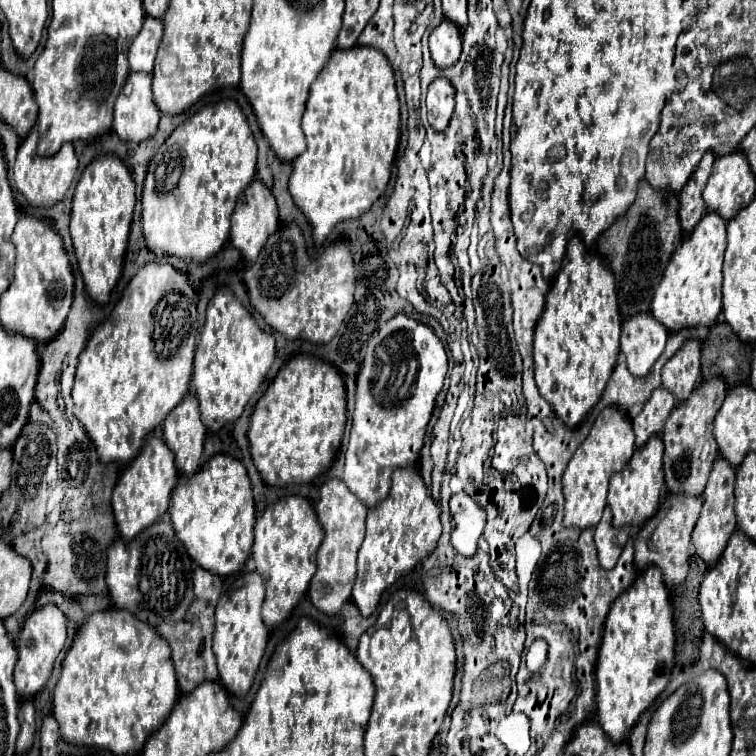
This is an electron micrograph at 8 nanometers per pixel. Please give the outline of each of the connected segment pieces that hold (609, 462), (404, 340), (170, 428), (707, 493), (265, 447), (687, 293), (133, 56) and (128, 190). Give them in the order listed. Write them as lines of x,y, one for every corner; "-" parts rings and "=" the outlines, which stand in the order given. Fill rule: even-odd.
607,407
593,423
587,439
579,445
579,449
573,453
565,473
563,473
563,495
565,495
565,517
563,523
567,527
591,527
601,521
605,501
607,501
607,489
609,489
609,477
615,471
621,471
623,465
629,461
631,453
635,451
635,437
633,429
629,425
629,417
617,407
=
403,313
391,317
379,331
369,339
365,359
357,373
357,391
355,391
355,411
349,437
349,449
345,453
345,475
343,481
347,487
367,505
375,507
389,493
389,477
395,467
409,467
417,461
423,447
423,437
427,423
435,405
435,397
443,387
447,373
447,353
439,337
425,323
419,323
=
189,393
163,421
163,439
175,453
175,463
181,473
193,475
199,469
205,433
199,401
=
719,457
713,463
707,487
703,491
703,509
701,509
701,517
693,529
693,545
695,545
695,553
697,557
701,557
707,565
713,565
713,561
717,561
717,553
721,553
721,545
725,545
725,541
729,541
729,533
735,531
735,513
733,513
733,485
735,485
735,469
729,465
729,461
725,461
723,457
=
295,355
283,363
263,397
257,401
249,425
251,457
269,485
311,483
329,469
345,429
345,385
341,373
315,355
=
707,211
691,233
687,233
681,245
673,251
669,265
663,273
661,283
655,289
651,313
669,331
695,325
713,325
721,311
721,283
723,283
723,253
727,247
725,239
725,219
=
147,15
139,35
133,39
133,43
129,47
129,67
131,67
131,71
145,71
145,73
153,71
153,59
155,59
161,35
163,35
161,19
=
111,153
95,157
85,167
77,183
73,195
69,231
79,261
79,269
85,281
85,289
99,303
107,303
109,293
121,275
133,207
135,207
135,181
127,165
117,155

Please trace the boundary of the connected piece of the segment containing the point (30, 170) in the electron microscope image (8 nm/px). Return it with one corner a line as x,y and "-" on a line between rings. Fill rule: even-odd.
33,127
27,133
25,141
21,141
21,145
19,145
17,161
13,167
13,181
15,181
15,187
25,195
25,199
31,205
47,207
47,205
53,205
63,199
63,195
67,193
67,189
75,177
75,171
77,171
77,157
75,157
73,143
65,143
51,157
41,157
41,155
37,155
37,127

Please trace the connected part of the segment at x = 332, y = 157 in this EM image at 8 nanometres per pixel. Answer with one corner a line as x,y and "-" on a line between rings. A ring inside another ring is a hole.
361,45
351,49
335,49
311,85
303,115
303,133
307,137
307,149
293,163
289,189
299,209
313,225
315,243
321,245
339,221
365,213
389,183
391,165
399,143
399,99
393,69
387,57
379,49
365,49

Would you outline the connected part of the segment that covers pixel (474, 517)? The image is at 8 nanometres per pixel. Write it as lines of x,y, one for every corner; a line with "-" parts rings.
455,493
449,501
451,507
451,545
457,555
473,557
477,541
485,527
485,513
467,493

